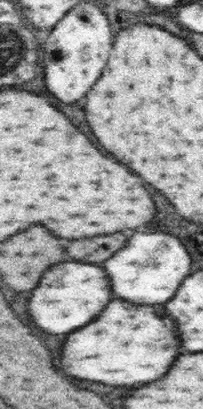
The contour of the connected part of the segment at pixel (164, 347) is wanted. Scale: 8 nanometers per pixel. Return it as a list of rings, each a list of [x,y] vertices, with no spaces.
[[[114,300],[104,316],[68,336],[64,346],[64,370],[76,378],[104,382],[110,386],[130,386],[130,384],[150,384],[166,376],[174,360],[182,354],[182,334],[178,324],[170,320],[164,306],[136,304]]]

